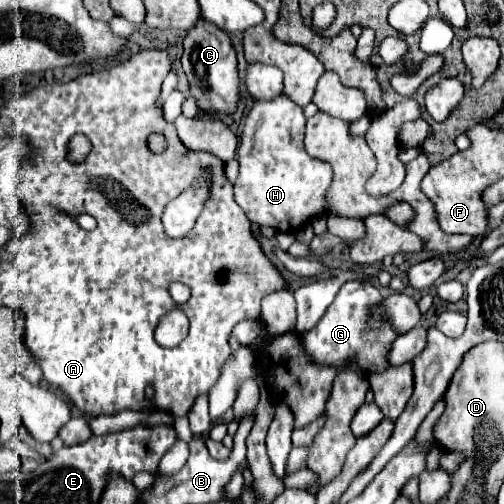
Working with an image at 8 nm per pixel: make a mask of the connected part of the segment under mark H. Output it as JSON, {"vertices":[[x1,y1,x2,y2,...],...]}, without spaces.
{"vertices":[[286,94,274,100,256,100,250,108,238,146,240,172,234,182,234,196,246,216,276,232,296,232,310,216,326,210,326,190,332,182,332,168,328,162,316,160,304,150,302,108]]}

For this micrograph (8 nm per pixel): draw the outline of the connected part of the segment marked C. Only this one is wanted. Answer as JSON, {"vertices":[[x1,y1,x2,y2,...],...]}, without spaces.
{"vertices":[[200,16,196,26,184,36,184,54,182,68,190,82,190,94,198,100,198,108,206,112,230,114,238,104,238,68,236,68,236,50,230,42,230,36,224,30,216,30,212,22,204,22]]}

